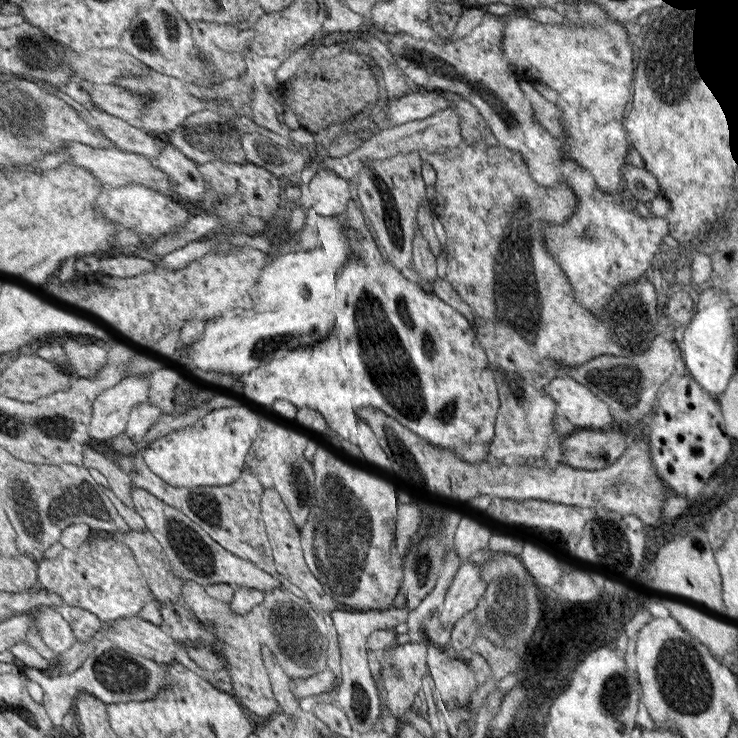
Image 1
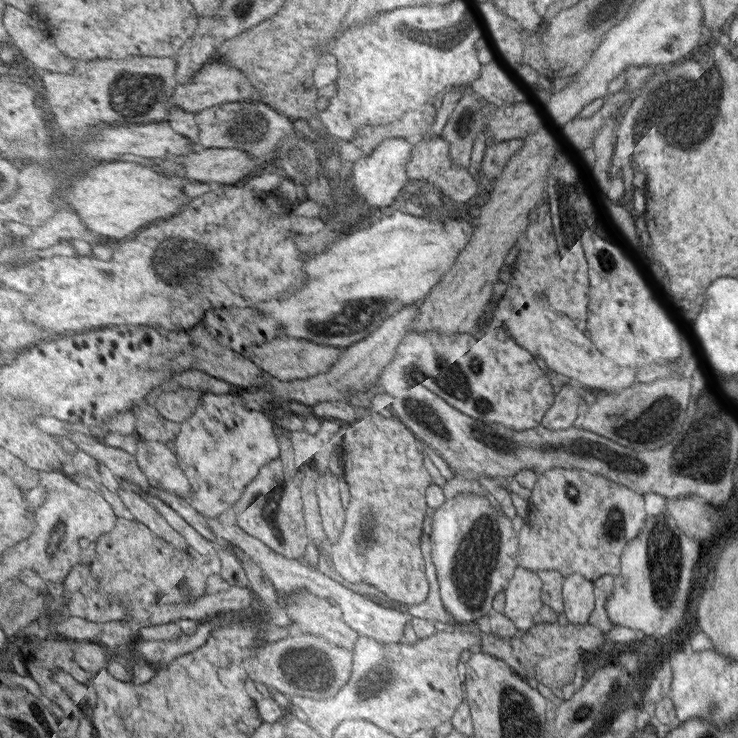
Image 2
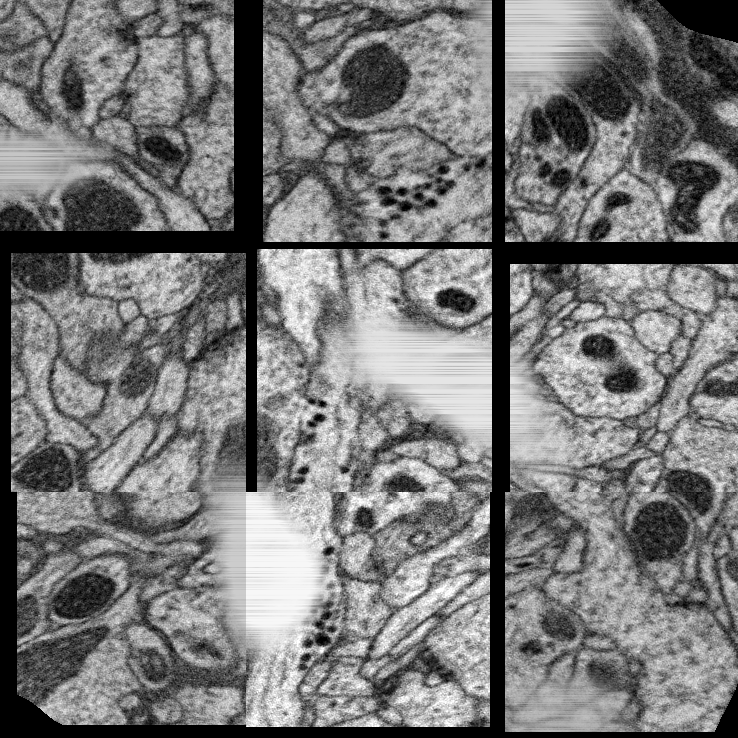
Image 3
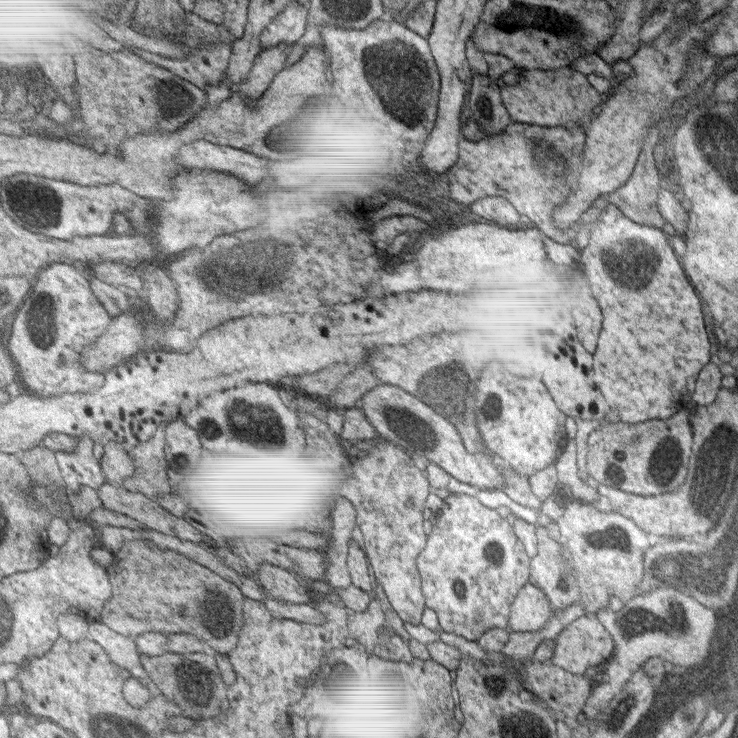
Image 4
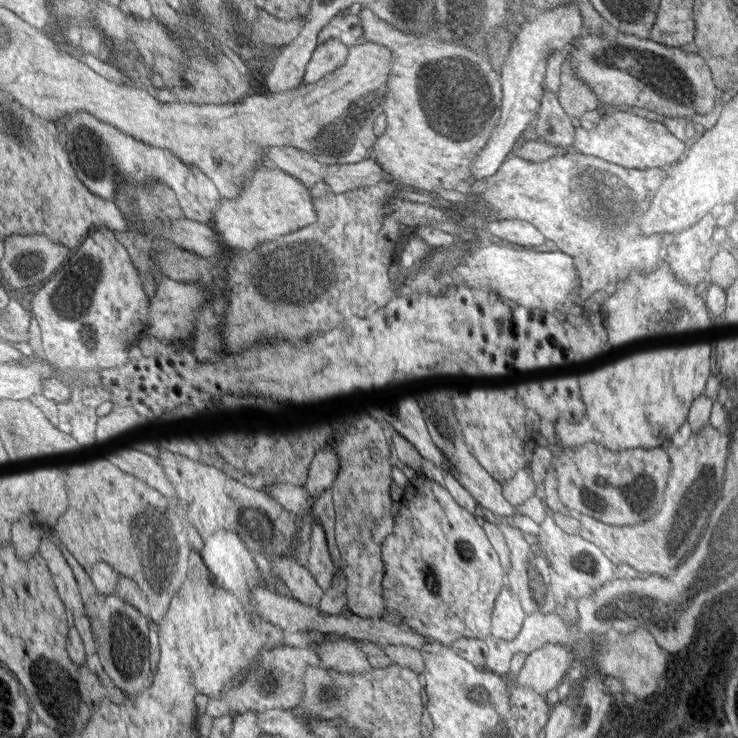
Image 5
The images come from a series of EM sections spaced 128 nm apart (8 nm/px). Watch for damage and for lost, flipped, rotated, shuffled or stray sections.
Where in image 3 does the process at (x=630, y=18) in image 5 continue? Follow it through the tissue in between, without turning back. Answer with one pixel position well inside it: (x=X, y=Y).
(x=22, y=27)

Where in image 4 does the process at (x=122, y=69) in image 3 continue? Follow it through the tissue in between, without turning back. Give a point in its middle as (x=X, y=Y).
(x=542, y=32)

